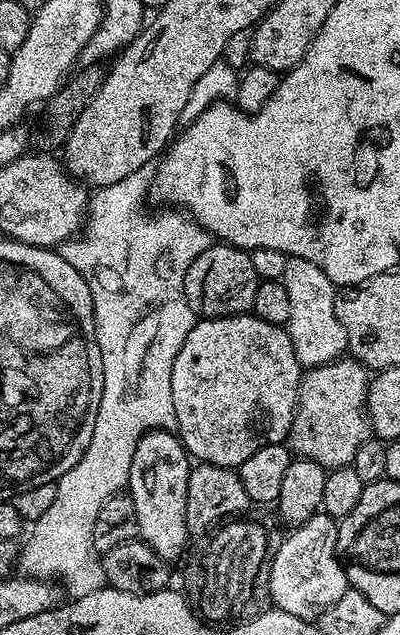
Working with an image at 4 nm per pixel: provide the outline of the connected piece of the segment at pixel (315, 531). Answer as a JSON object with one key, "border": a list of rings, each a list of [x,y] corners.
{"border":[[[324,512],[313,513],[304,524],[291,528],[290,534],[282,541],[282,546],[278,550],[273,550],[272,556],[268,561],[268,573],[270,569],[270,597],[273,608],[283,609],[307,619],[317,618],[322,610],[328,608],[344,591],[348,588],[346,571],[342,567],[338,555],[338,527],[339,522]]]}

